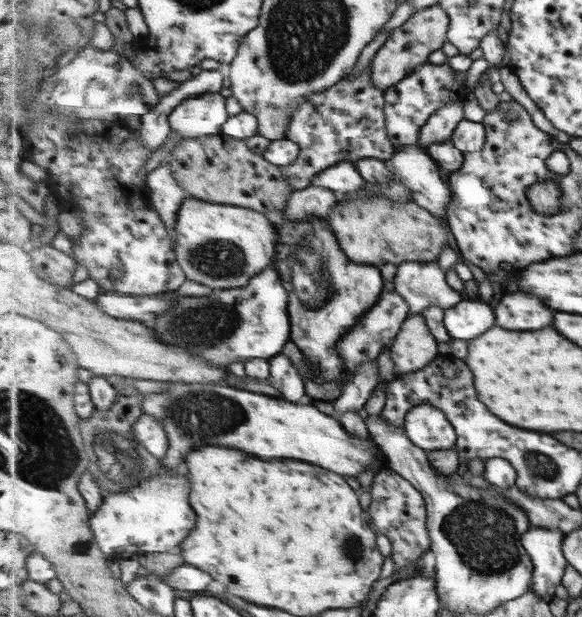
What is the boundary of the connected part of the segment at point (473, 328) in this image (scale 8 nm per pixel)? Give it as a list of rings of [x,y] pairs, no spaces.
[[[461,301],[446,309],[444,324],[453,338],[475,339],[497,323],[495,309],[481,301]]]

